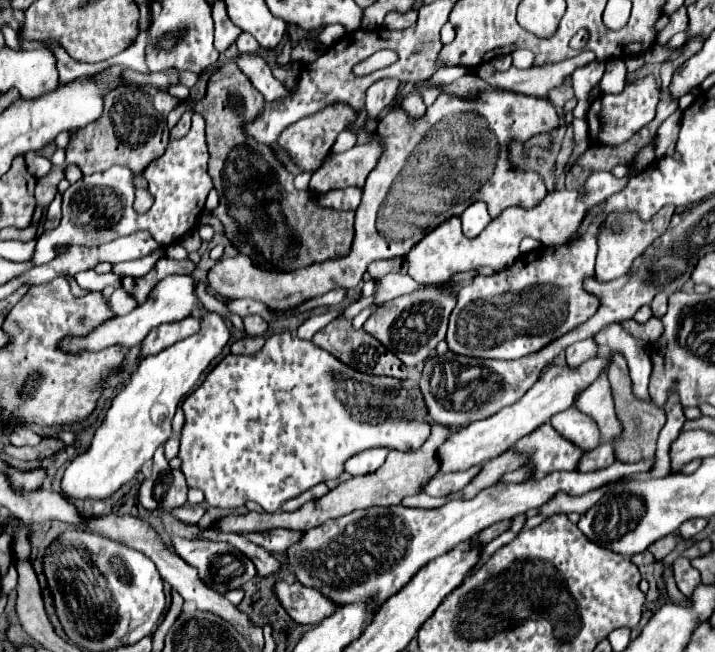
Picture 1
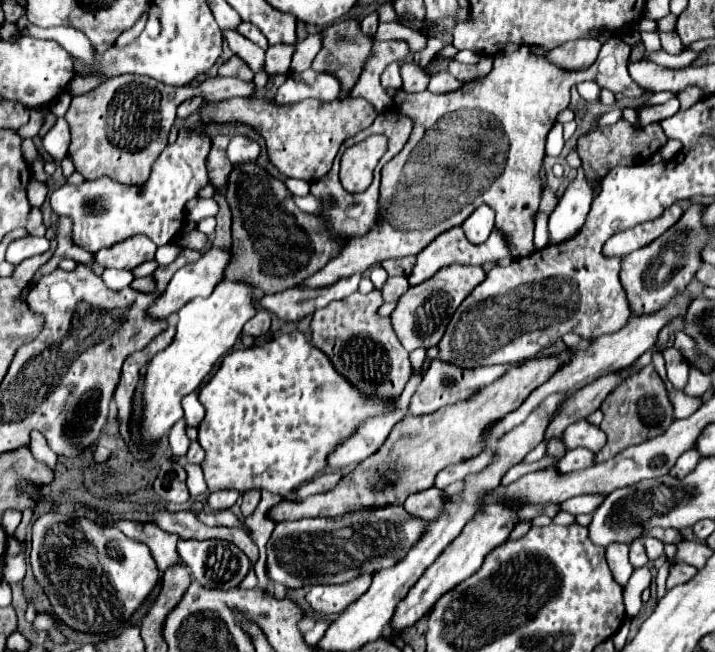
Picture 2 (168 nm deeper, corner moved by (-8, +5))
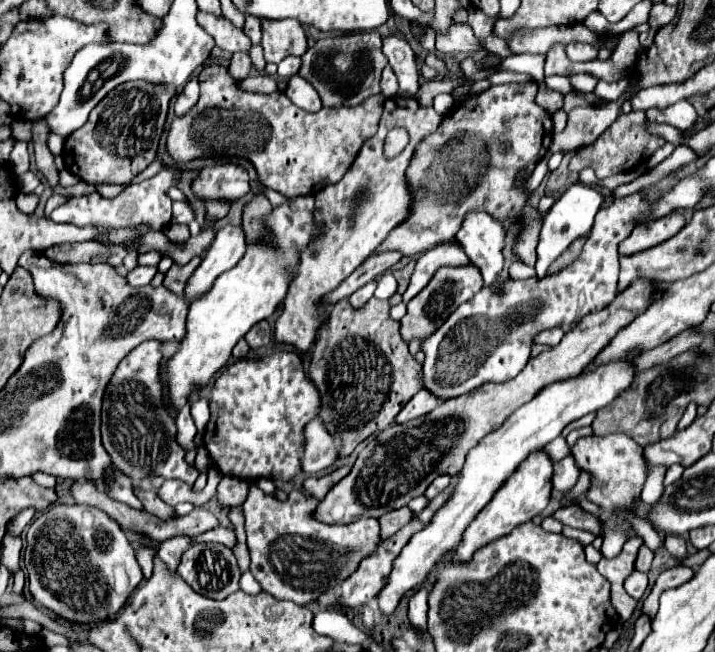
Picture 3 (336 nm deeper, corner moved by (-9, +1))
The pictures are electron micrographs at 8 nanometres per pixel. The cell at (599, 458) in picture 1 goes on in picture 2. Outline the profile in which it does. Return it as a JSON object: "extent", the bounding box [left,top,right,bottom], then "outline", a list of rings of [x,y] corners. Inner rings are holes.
{"extent":[558,449,594,473],"outline":[[[572,449],[566,451],[566,455],[558,461],[558,471],[560,473],[570,473],[570,471],[578,471],[578,469],[586,469],[594,465],[594,453],[588,449]]]}

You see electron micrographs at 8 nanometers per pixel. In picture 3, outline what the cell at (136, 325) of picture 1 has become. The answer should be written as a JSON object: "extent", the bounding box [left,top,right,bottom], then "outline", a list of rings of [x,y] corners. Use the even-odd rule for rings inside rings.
{"extent":[183,225,245,303],"outline":[[[225,225],[225,227],[221,227],[217,231],[215,241],[211,243],[207,253],[203,255],[201,265],[191,275],[183,297],[189,303],[193,303],[199,295],[209,291],[213,281],[221,273],[225,273],[231,267],[235,267],[241,261],[243,255],[245,255],[245,231],[243,231],[243,227],[241,225]]]}

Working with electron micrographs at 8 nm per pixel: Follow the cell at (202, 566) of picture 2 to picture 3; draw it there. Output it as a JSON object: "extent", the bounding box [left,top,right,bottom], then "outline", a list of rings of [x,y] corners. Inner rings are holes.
{"extent":[177,543,239,599],"outline":[[[195,543],[191,549],[187,549],[181,557],[181,563],[177,567],[177,573],[187,581],[187,585],[209,599],[225,599],[231,593],[239,591],[239,567],[233,551],[219,543]]]}

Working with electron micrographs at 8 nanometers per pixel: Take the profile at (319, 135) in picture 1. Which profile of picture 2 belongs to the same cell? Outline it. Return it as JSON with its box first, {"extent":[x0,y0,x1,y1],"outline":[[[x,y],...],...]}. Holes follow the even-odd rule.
{"extent":[200,99,376,179],"outline":[[[226,99],[220,103],[206,103],[200,111],[202,123],[226,123],[226,121],[242,121],[260,131],[266,139],[270,161],[288,177],[296,179],[320,179],[324,177],[344,139],[356,135],[358,131],[372,125],[376,119],[376,109],[366,99],[336,99],[336,101],[316,101],[306,99],[296,105],[274,105],[272,99]],[[218,107],[218,121],[216,121]]]}

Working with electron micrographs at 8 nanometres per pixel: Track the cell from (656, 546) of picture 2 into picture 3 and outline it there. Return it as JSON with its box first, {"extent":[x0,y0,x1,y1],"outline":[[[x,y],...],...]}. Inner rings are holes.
{"extent":[635,547,653,573],"outline":[[[641,547],[639,549],[639,555],[637,555],[637,561],[635,561],[635,569],[637,571],[643,571],[643,573],[647,573],[649,571],[649,567],[651,567],[651,561],[653,561],[653,551],[649,549],[649,547]]]}

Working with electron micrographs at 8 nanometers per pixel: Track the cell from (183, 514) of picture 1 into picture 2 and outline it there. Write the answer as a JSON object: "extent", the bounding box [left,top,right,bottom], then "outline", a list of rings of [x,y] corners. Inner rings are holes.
{"extent":[208,489,240,511],"outline":[[[234,489],[232,491],[216,491],[216,493],[210,493],[208,497],[208,507],[212,511],[222,511],[222,509],[230,509],[236,499],[240,497],[240,493],[236,493]]]}

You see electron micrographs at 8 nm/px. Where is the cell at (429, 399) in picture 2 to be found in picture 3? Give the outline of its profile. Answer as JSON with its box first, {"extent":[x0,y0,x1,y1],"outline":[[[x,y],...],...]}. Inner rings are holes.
{"extent":[395,389,441,423],"outline":[[[421,389],[417,395],[413,395],[413,399],[399,411],[399,415],[395,417],[395,423],[407,423],[411,419],[423,417],[425,413],[429,413],[431,409],[435,409],[437,405],[441,405],[441,401],[437,397],[433,397],[429,391]]]}

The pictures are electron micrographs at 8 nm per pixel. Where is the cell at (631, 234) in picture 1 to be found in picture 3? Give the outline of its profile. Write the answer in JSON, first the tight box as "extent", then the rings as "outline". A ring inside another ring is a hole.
{"extent":[619,213,685,255],"outline":[[[671,213],[669,217],[661,217],[653,223],[637,225],[631,231],[631,235],[619,245],[619,255],[633,255],[653,245],[659,245],[669,237],[677,235],[683,227],[685,227],[685,217],[681,213]]]}

